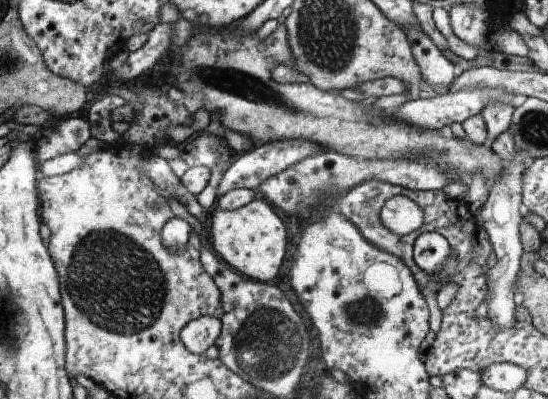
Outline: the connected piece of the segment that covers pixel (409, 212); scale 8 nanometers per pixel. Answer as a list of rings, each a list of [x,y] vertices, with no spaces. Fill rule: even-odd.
[[[397,195],[383,207],[382,222],[393,232],[408,235],[423,226],[425,215],[425,210],[414,200],[405,195]]]

